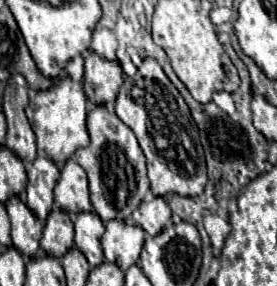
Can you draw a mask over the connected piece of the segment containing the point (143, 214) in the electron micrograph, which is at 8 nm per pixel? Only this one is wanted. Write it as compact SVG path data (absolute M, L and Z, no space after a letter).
M148 196L142 204L132 212L132 218L138 226L146 230L146 234L156 236L172 218L172 210L164 196Z

